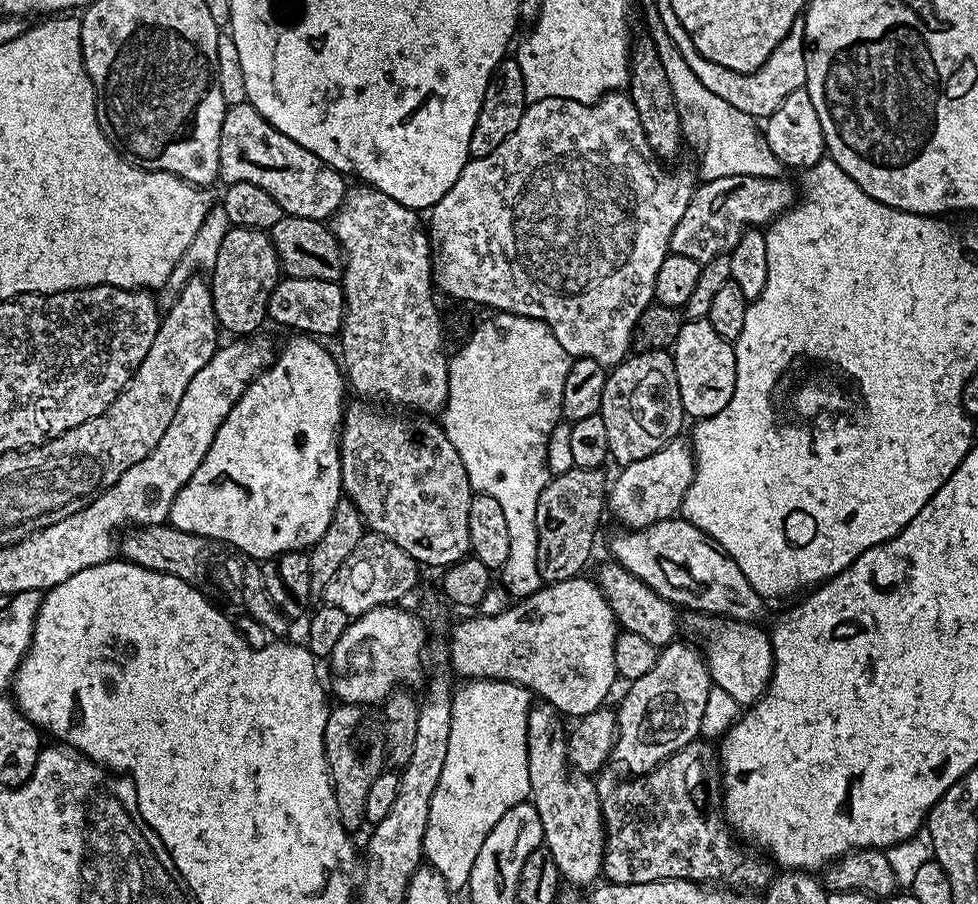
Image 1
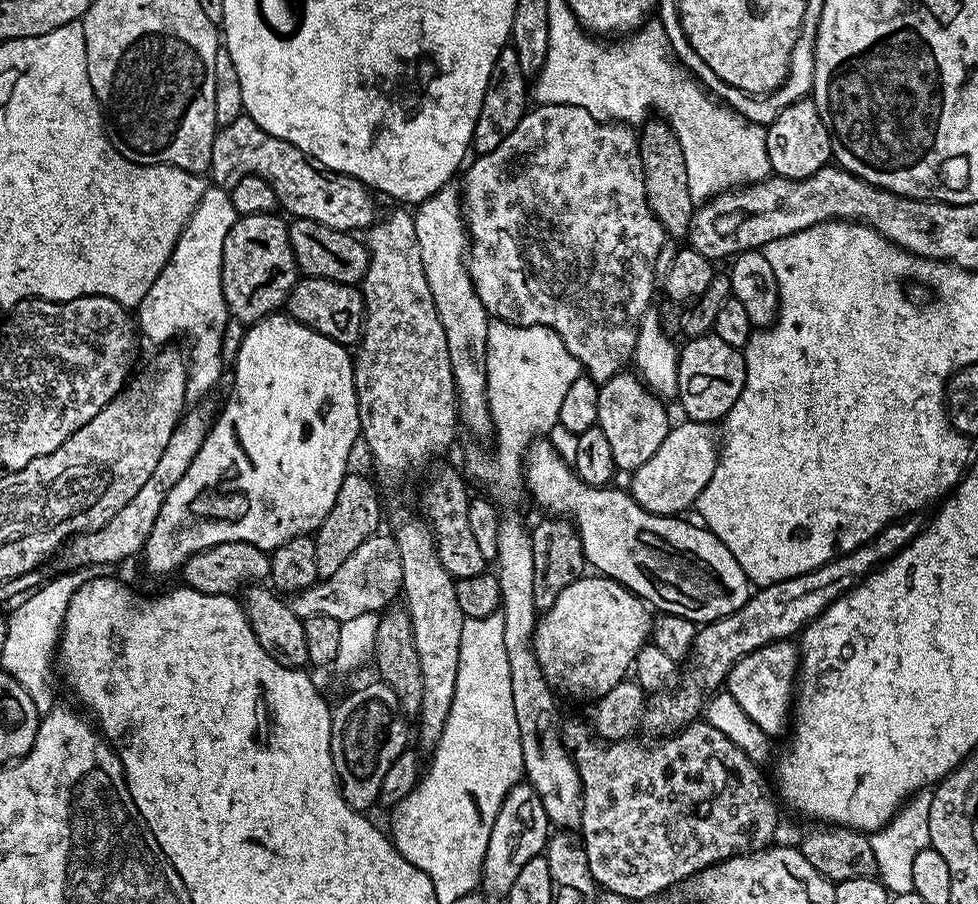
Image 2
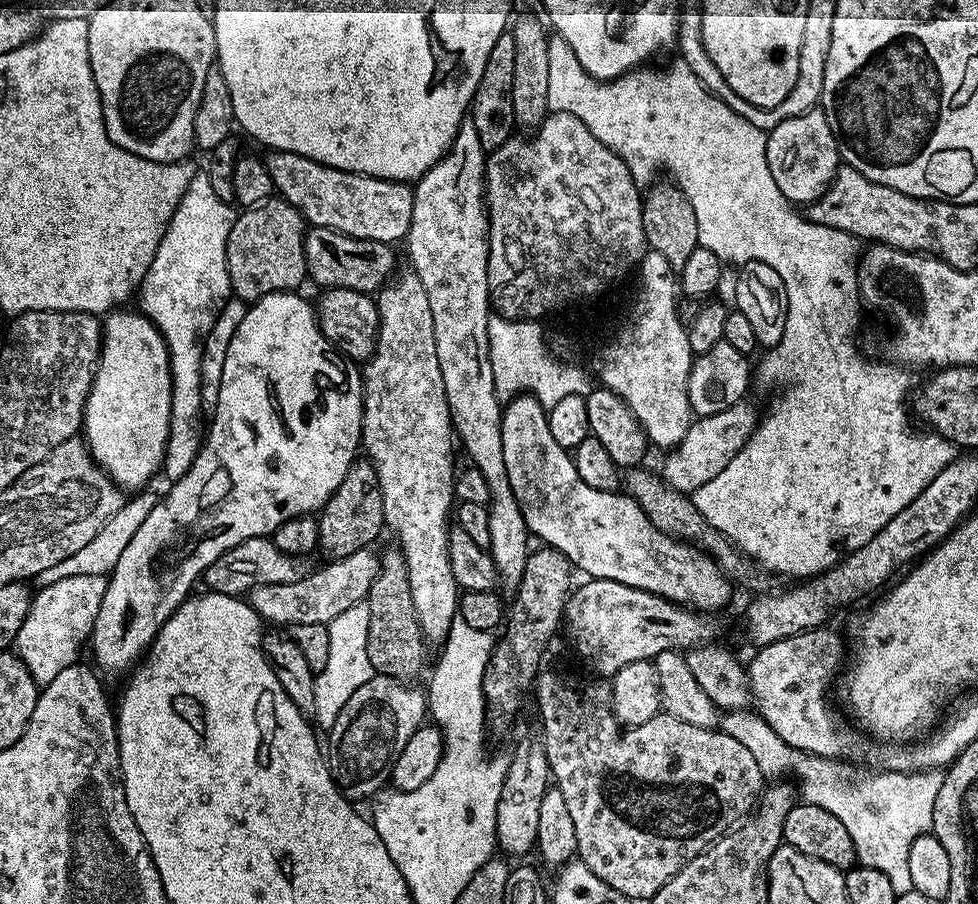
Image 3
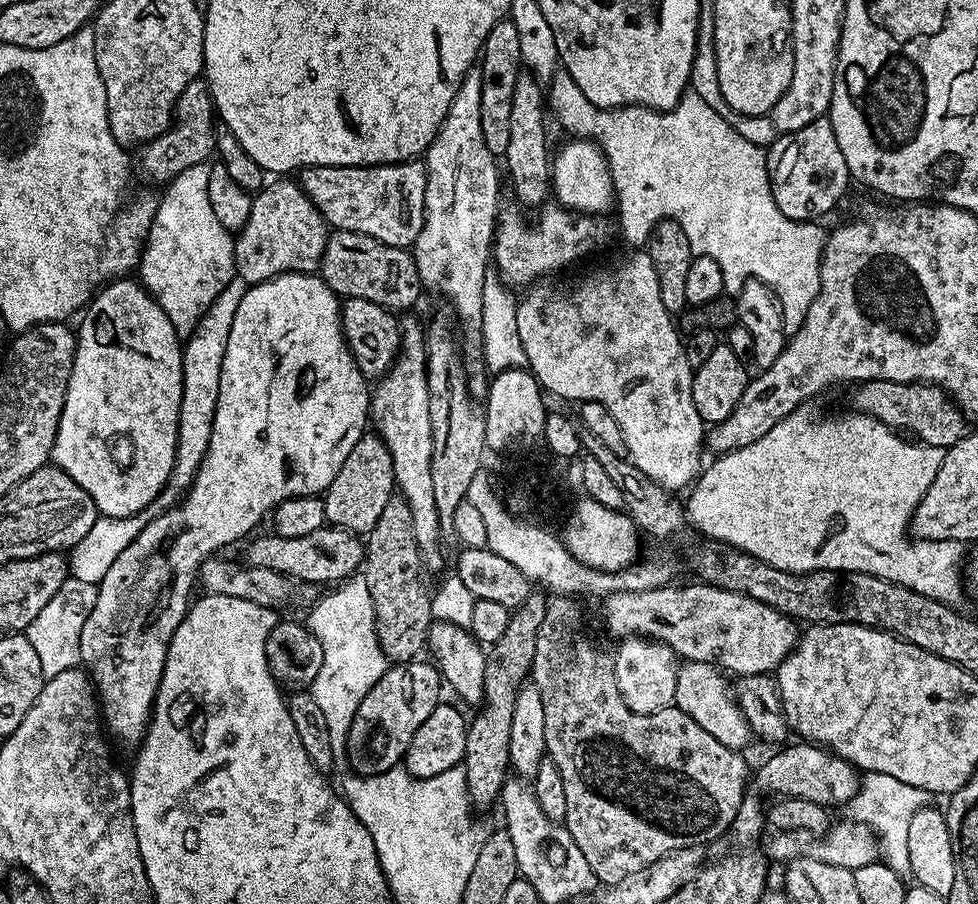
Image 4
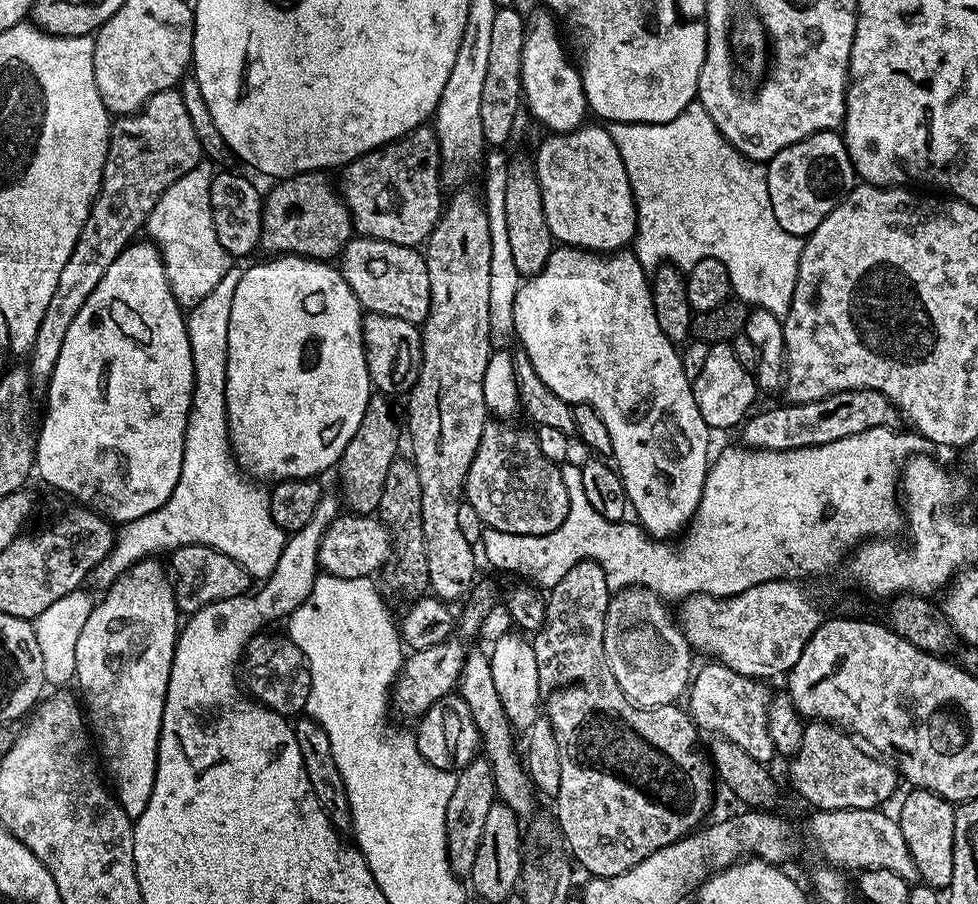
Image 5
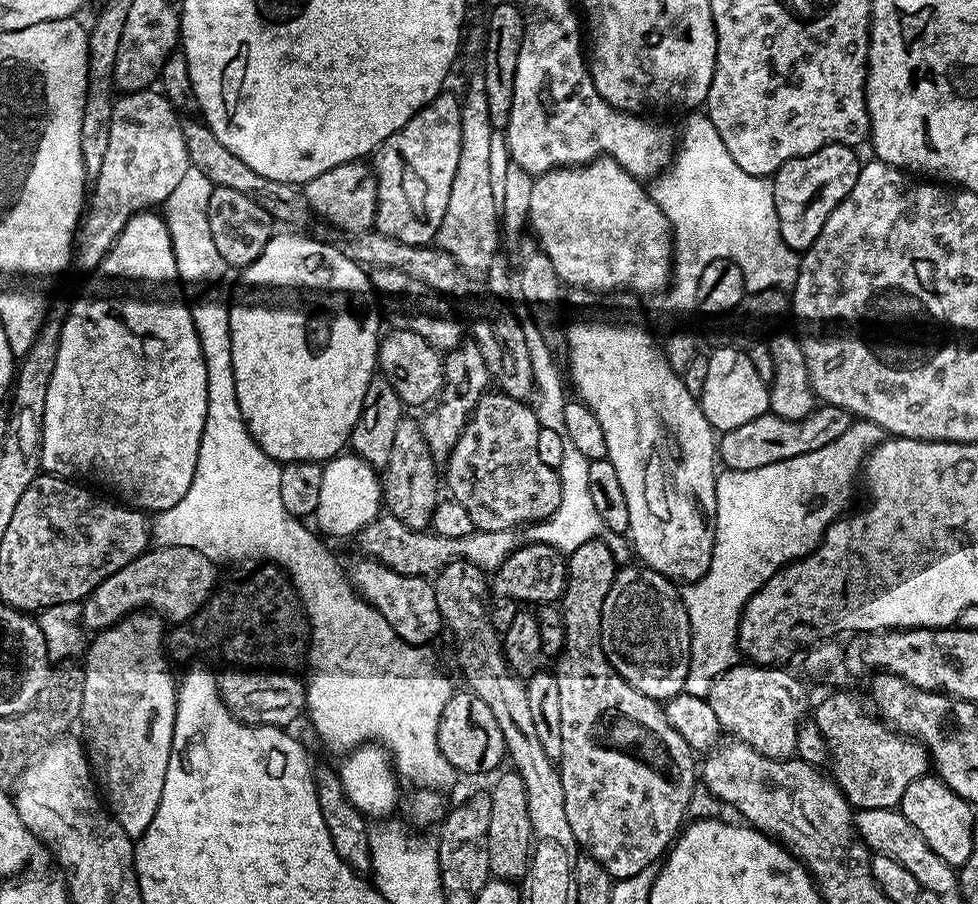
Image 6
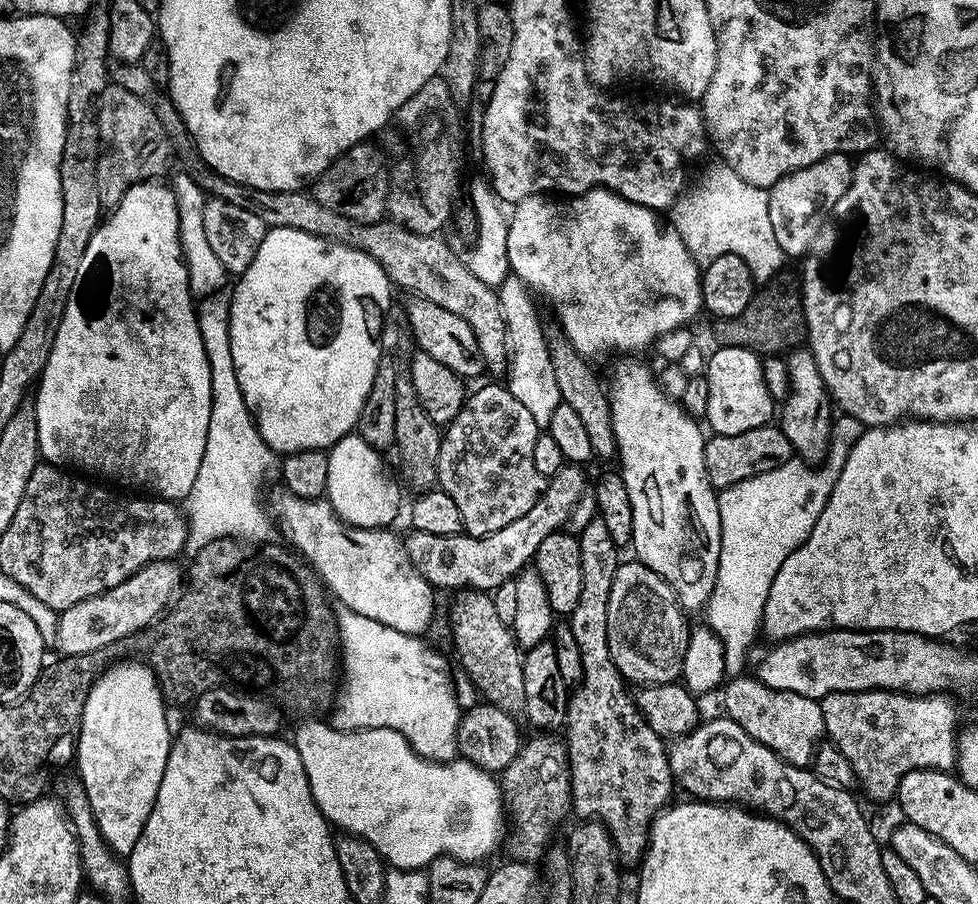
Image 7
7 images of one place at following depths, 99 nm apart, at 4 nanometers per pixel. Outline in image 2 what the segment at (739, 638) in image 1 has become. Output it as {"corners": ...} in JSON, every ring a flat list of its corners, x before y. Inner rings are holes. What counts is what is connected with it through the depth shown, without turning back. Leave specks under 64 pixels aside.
{"corners":[[791,639,776,640,742,658,728,672,726,690,742,706,746,718,754,722,770,738,790,724,790,709,794,704,794,685,798,675,798,648]]}

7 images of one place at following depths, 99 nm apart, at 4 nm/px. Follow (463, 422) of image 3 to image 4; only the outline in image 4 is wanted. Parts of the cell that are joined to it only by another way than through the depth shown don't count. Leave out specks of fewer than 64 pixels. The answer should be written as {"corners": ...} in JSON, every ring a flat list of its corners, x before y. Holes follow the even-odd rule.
{"corners":[[469,71,465,76,464,81,458,86,458,90,454,94,454,98,450,102,450,110,446,114,446,118,442,122,442,126,438,130,438,134,432,139,432,144,429,146,426,153,426,167,428,169,428,178,426,180,426,210,424,211,424,225,422,226,422,234,418,234,416,243,414,245,414,255,416,257,416,265,418,266,418,274,420,275,420,283,425,289,433,288,436,292,441,292,446,299,452,300,451,311,454,313,455,319,458,321,459,331,462,333,462,355,470,365,470,372,468,378,468,390,473,397,484,398,488,395,488,385,490,383,489,377,485,375,486,369,484,366,484,346,480,342,480,331,482,330,482,286,484,285,484,278,488,260,490,264,490,257,494,252,494,237,498,227,498,215,496,211,500,208,500,176,502,180,502,172,496,169,498,164,497,157,492,155,490,149,486,147,486,142,482,138,482,82,480,81,479,71]]}

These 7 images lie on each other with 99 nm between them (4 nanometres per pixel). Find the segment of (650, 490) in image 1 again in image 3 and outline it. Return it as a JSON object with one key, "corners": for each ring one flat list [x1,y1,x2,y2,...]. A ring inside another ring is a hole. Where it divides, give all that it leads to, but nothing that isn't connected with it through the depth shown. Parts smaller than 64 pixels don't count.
{"corners":[[745,398,718,414,693,419,684,437,665,455,668,456,664,460,664,472,662,471,665,483,678,492,691,494,710,482,710,478,717,476,744,449,744,443,756,429,758,415,750,401]]}

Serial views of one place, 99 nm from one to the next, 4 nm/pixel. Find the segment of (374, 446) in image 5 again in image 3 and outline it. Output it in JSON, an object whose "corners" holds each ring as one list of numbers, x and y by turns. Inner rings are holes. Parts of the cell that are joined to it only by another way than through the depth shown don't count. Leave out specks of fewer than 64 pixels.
{"corners":[[370,462,353,463,352,468,342,478,338,490,324,503,318,513,320,522,319,551,329,552,329,557,341,560,358,550,375,545,380,532,385,531,382,494,374,466]]}

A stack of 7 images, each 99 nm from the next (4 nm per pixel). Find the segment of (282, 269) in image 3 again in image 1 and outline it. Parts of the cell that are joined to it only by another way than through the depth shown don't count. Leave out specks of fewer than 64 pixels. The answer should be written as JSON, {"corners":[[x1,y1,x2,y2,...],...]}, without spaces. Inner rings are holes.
{"corners":[[229,227,222,238,218,256,210,269,210,287,217,325,236,338,259,333,268,320,268,303,274,286,282,278,280,259,272,245,271,235,263,228]]}

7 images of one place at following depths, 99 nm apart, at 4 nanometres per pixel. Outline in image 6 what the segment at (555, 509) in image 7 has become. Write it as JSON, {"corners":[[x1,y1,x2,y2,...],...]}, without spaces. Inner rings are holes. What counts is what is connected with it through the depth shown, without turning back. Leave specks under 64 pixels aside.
{"corners":[[381,514,358,534,358,541,365,548,367,555,378,560,388,568,393,568,403,576,435,577,447,564,455,560,465,560,474,566,483,568,491,574,512,551,518,547,517,533,511,532,481,532,475,530,468,537,450,538,439,534,429,534,424,530,407,528,402,521,391,514]]}

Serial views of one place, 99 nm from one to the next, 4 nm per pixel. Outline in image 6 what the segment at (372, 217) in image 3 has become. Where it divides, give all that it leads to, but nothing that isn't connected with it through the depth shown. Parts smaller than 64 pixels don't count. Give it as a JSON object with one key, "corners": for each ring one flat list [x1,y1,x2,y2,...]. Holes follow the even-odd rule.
{"corners":[[448,91,440,93,440,116,438,96,435,96,413,114,402,130,390,134,370,160,378,186,375,231,398,238,398,242,431,245,438,234,438,226,442,226,446,202,450,202,450,186,444,182,454,182,454,170,458,170,462,114,461,97]]}

